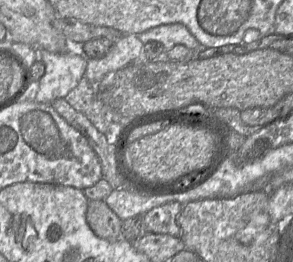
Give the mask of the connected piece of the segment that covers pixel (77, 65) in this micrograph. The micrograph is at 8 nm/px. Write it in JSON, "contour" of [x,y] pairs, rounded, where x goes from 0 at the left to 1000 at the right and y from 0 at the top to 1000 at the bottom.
{"contour":[[[270,176],[259,191],[208,206],[133,191],[130,210],[154,248],[154,279],[133,309],[133,340],[116,370],[116,382],[130,393],[174,397],[198,374],[222,374],[290,286],[300,225],[273,202]]]}

